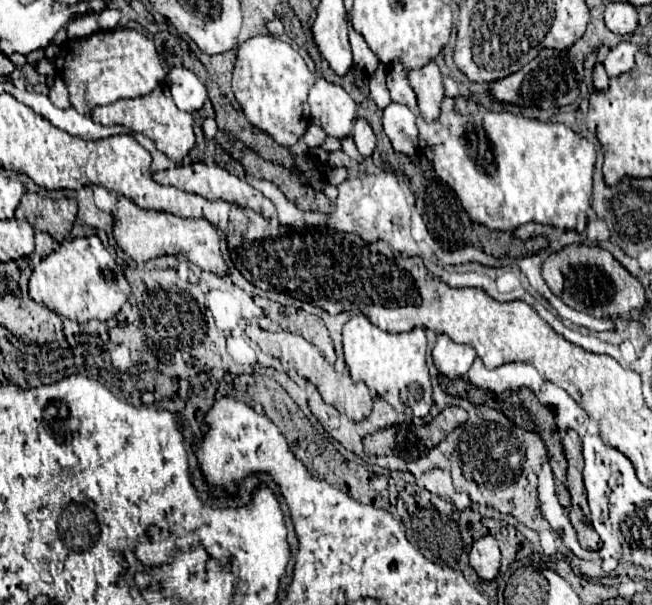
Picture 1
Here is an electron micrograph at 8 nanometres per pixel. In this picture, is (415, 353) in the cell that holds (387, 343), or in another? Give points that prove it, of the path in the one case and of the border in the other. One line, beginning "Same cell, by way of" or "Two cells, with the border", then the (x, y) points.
Same cell, by way of (401, 355)

